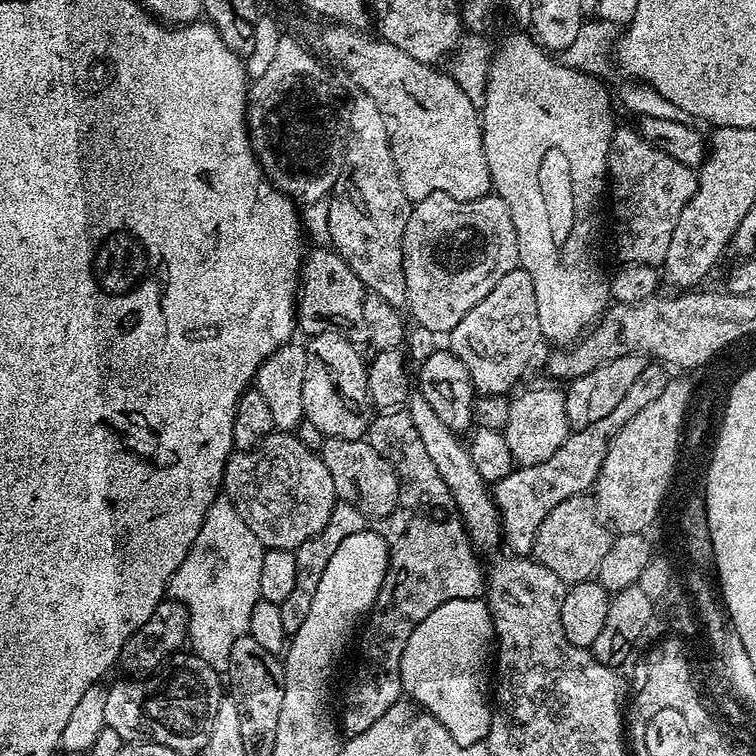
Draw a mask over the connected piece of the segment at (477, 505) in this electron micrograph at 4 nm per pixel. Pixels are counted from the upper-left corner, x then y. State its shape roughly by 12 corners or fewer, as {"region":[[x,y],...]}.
{"region":[[419,394],[406,405],[473,542],[502,536],[465,441]]}

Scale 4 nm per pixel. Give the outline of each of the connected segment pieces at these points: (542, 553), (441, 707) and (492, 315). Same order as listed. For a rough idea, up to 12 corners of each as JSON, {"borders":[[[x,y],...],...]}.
{"borders":[[[591,495],[538,526],[531,555],[565,585],[597,575],[609,529]],[[451,600],[410,634],[404,691],[458,746],[492,721],[492,613]],[[517,266],[466,314],[458,344],[473,389],[503,396],[542,342]]]}

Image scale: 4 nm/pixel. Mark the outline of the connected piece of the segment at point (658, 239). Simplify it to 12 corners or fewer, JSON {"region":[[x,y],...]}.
{"region":[[617,127],[608,151],[623,263],[663,265],[697,169]]}

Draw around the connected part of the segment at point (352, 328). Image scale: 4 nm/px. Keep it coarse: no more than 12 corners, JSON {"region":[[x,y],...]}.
{"region":[[331,247],[305,255],[296,322],[369,343],[364,283]]}

